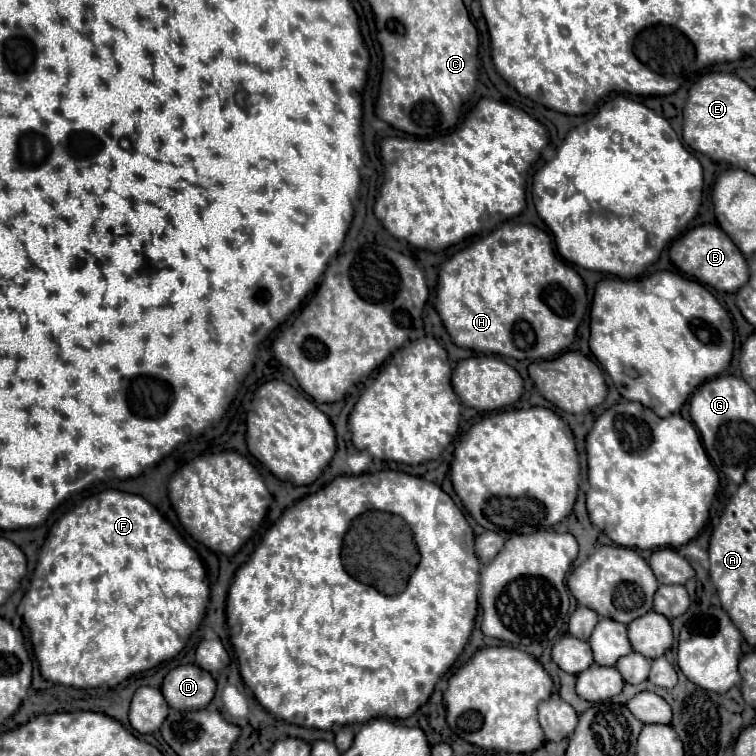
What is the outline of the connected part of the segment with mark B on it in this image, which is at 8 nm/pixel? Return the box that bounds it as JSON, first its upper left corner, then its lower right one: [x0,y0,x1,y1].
[669,223,749,293]

